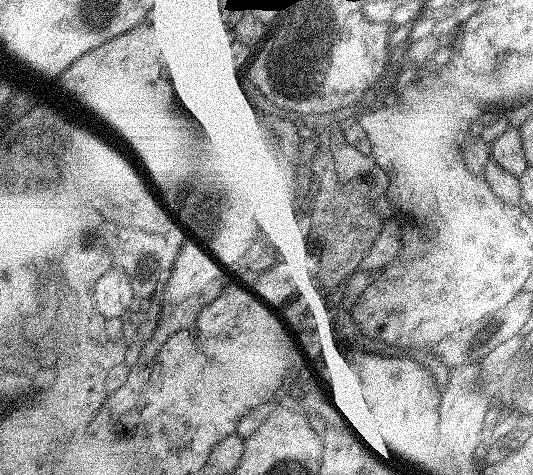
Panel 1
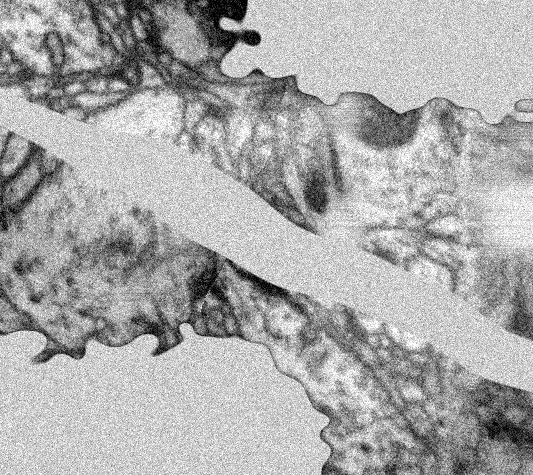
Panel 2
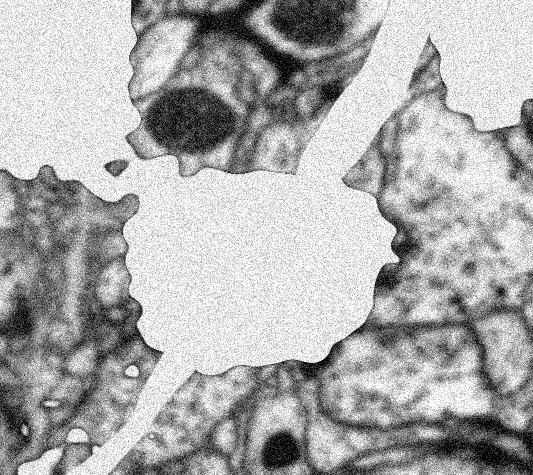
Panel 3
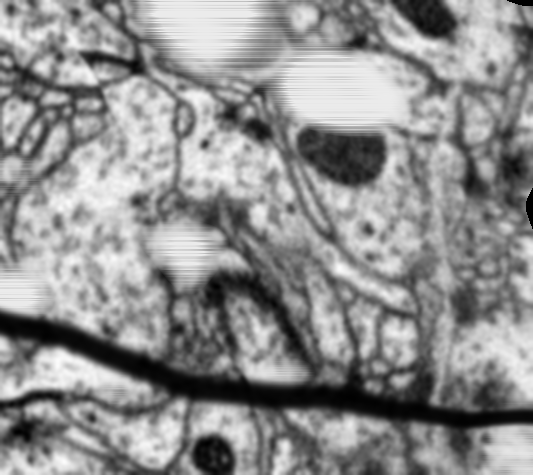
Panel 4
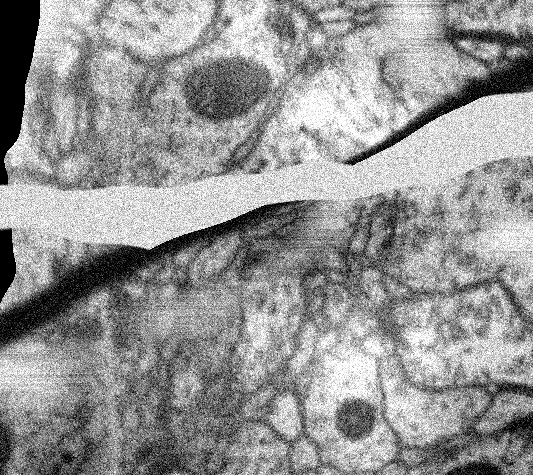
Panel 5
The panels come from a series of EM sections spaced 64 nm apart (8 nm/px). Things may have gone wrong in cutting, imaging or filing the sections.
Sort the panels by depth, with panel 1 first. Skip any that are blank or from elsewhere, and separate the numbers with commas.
1, 2, 3, 4, 5

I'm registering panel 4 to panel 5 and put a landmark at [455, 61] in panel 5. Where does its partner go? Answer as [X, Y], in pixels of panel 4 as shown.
[127, 89]

